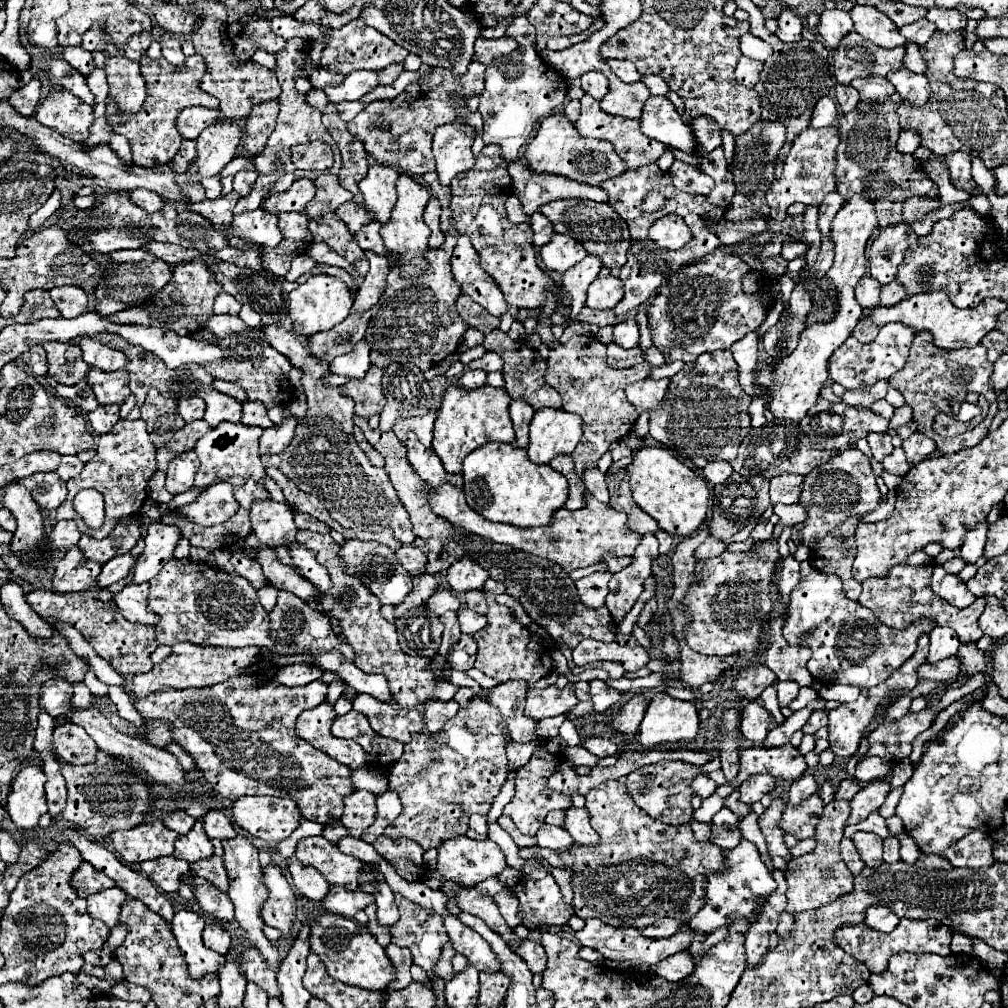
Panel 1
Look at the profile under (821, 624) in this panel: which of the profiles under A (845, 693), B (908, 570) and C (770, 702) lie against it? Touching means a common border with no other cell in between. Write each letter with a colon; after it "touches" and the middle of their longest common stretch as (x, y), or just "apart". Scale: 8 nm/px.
A: touches (843, 683)
B: touches (892, 626)
C: apart

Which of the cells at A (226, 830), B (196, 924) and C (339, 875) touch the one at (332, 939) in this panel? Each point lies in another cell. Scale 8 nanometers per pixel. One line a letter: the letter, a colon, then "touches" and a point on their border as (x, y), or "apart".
A: apart
B: apart
C: apart

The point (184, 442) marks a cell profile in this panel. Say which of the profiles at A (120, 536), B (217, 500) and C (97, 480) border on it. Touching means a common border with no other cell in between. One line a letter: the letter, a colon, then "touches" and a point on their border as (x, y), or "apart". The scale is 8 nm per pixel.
A: apart
B: apart
C: touches (155, 459)

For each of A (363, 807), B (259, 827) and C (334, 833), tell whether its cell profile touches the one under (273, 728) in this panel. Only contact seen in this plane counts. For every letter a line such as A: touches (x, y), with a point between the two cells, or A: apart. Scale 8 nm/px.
A: touches (343, 803)
B: touches (272, 796)
C: touches (330, 821)

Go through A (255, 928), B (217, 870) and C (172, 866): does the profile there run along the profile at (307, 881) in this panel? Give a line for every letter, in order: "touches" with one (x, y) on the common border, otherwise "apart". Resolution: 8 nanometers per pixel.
A: apart
B: apart
C: apart

